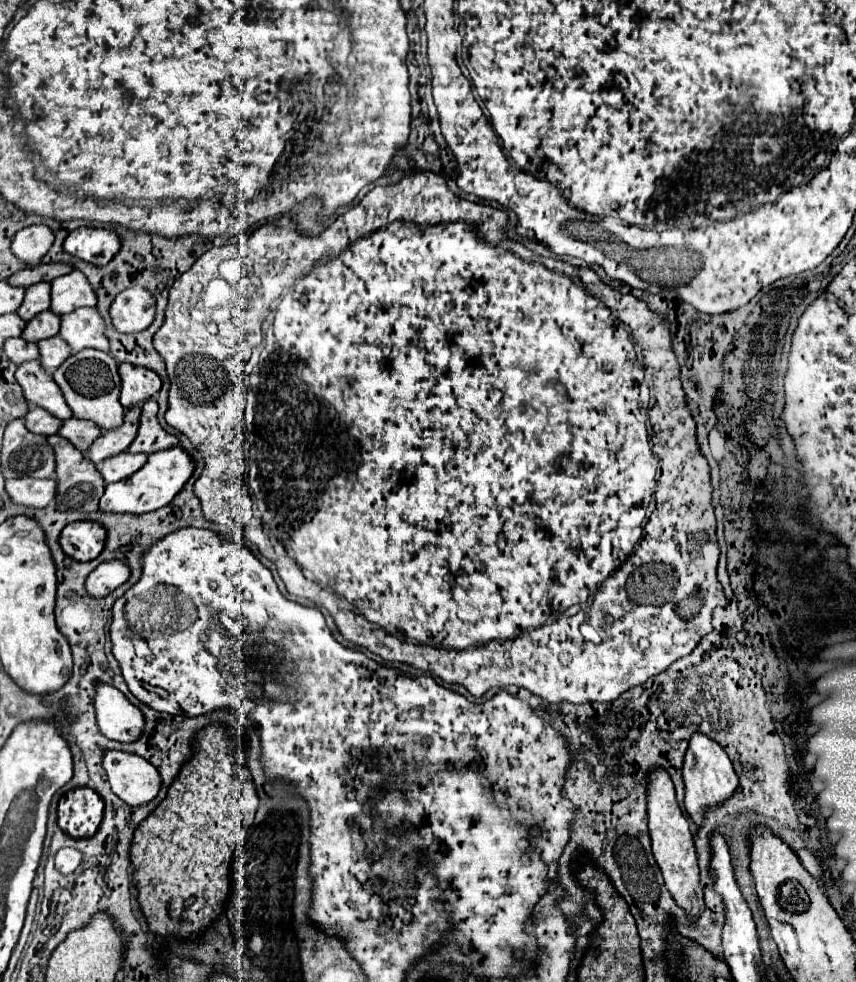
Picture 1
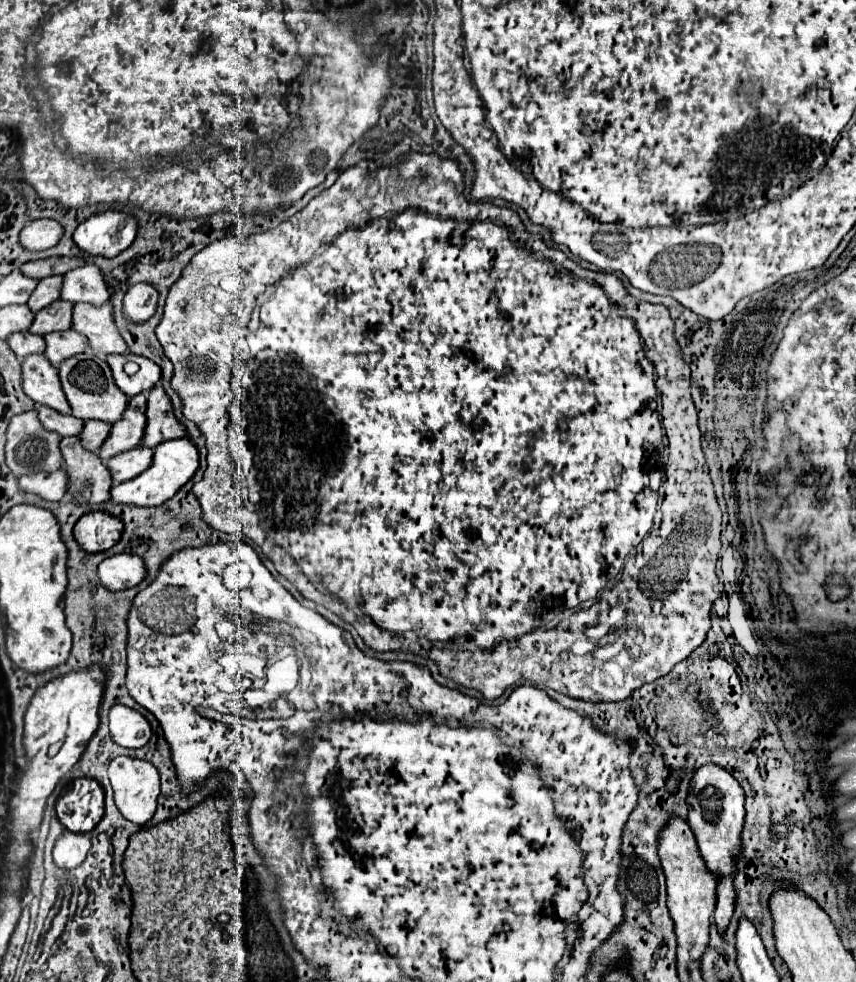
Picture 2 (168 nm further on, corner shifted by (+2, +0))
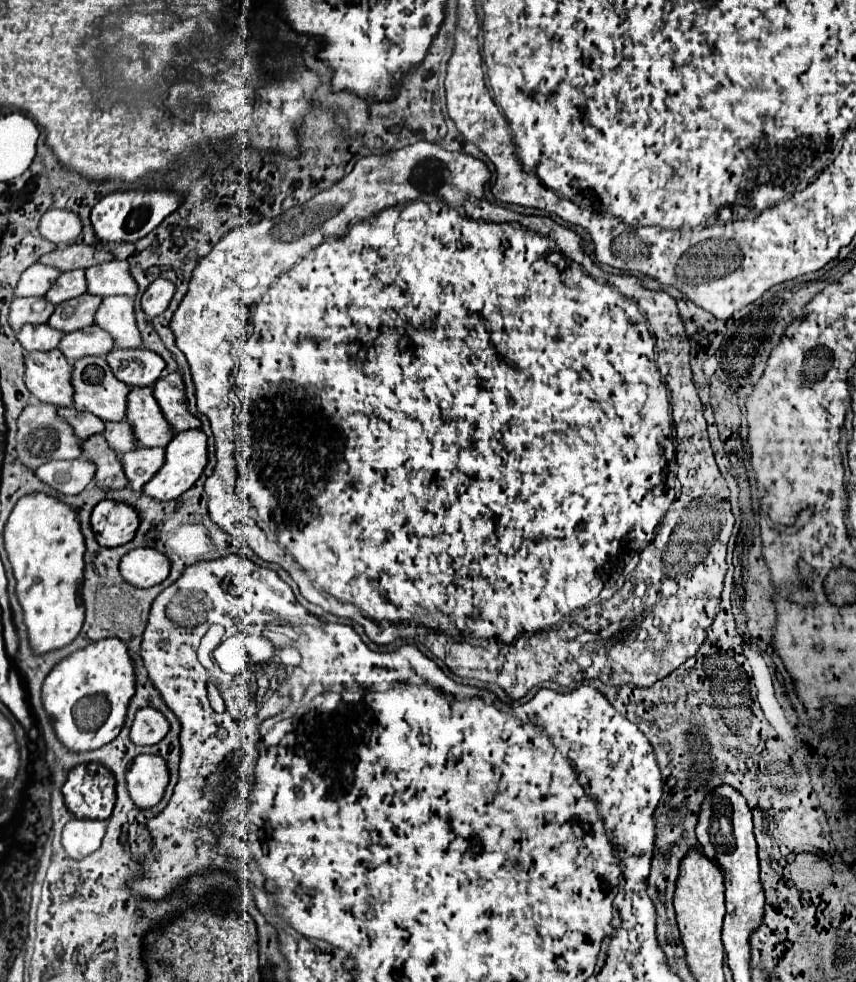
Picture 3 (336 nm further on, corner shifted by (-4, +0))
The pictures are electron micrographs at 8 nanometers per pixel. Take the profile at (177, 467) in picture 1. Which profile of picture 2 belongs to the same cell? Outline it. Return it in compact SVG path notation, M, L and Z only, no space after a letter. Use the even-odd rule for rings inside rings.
M187 437L161 443L159 447L155 447L153 463L147 471L143 471L141 475L137 475L131 481L123 481L123 483L111 487L111 491L109 491L111 501L119 503L119 505L137 505L137 507L163 505L193 477L197 467L199 467L199 453L197 453L197 447Z

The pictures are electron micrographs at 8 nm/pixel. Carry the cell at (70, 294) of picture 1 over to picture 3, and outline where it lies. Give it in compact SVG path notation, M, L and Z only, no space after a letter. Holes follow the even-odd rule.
M115 259L87 269L87 291L99 297L109 297L109 295L135 297L139 287L129 271L129 263Z

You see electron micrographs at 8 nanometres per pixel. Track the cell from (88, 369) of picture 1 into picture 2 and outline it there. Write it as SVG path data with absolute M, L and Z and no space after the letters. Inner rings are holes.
M91 351L79 353L79 355L69 357L61 363L59 377L61 377L63 391L67 395L67 401L73 409L75 417L79 417L83 421L97 419L97 421L105 421L111 425L123 417L123 411L127 407L127 397L115 385L115 379L113 379L111 369L105 359L91 355Z

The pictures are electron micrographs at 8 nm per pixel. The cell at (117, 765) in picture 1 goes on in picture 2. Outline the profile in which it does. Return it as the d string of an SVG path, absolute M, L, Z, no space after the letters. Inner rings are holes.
M115 757L109 763L109 781L115 791L115 805L125 815L125 819L143 825L153 817L159 797L159 775L149 761L135 757Z

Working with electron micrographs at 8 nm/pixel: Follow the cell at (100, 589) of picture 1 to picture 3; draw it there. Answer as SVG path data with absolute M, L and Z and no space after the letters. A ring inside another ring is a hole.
M133 549L121 559L121 575L135 587L153 587L169 577L171 563L157 549Z

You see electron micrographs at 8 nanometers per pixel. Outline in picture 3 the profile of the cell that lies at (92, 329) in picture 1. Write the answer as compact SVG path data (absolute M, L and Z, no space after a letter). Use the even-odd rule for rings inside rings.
M117 295L103 299L95 315L95 323L113 335L119 349L137 349L143 345L141 333L135 323L135 307L131 297Z

